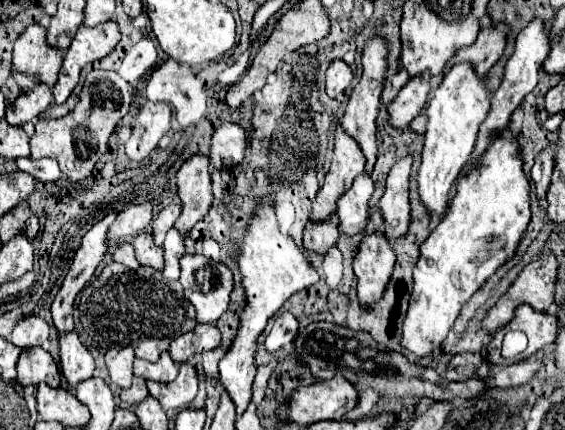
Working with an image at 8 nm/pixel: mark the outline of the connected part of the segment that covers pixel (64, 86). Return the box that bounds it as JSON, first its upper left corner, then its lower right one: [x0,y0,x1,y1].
[53,22,121,104]

